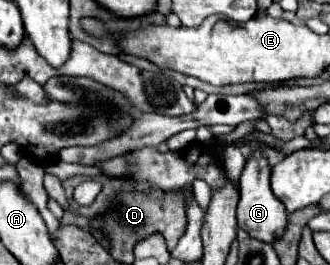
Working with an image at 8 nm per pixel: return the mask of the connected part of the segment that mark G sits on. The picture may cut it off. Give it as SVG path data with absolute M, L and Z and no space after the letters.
M254 153L250 157L250 161L246 163L242 177L240 177L240 201L238 201L238 227L244 229L250 237L258 239L258 241L266 241L266 243L274 243L280 239L282 231L286 229L288 223L288 213L286 207L282 207L282 203L272 195L270 189L270 167L268 161L264 159L262 153Z

